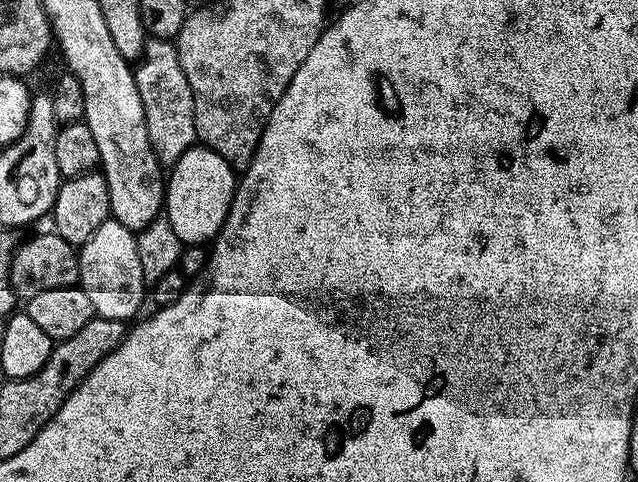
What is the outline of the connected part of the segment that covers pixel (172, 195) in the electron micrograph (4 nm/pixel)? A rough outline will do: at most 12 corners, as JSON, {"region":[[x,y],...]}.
{"region":[[192,146],[164,211],[185,246],[215,240],[237,184],[232,165]]}

